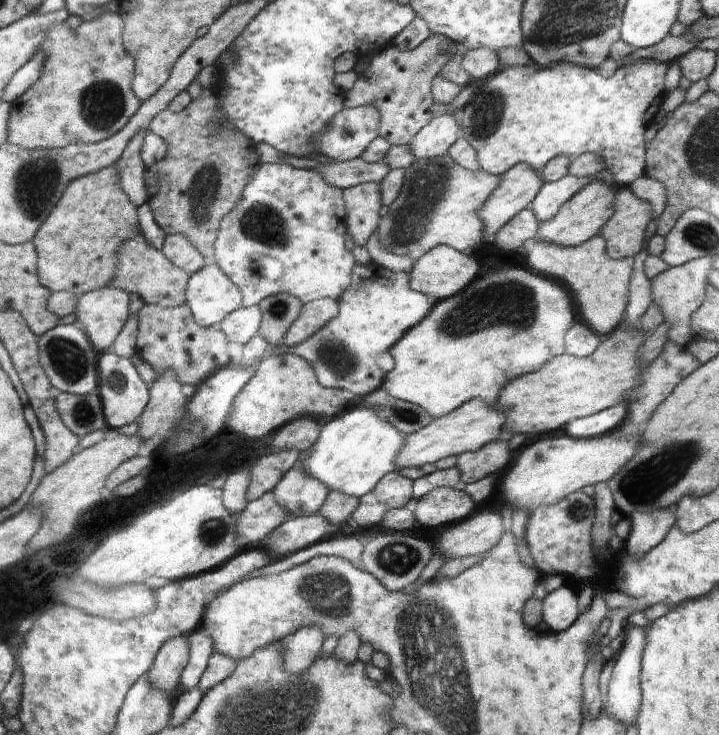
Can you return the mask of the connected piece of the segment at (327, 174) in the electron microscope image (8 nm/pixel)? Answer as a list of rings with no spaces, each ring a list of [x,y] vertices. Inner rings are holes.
[[[352,159],[349,161],[332,162],[332,164],[323,165],[320,169],[313,168],[314,171],[320,171],[328,184],[333,184],[341,189],[358,186],[360,183],[379,183],[390,172],[390,165],[384,159],[377,163],[369,163],[364,159]]]

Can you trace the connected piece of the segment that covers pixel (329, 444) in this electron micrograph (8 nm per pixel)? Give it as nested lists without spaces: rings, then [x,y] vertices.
[[[360,407],[324,423],[313,444],[311,454],[303,463],[307,475],[312,475],[333,490],[358,497],[374,490],[384,475],[397,471],[399,454],[407,443],[407,434],[400,432],[370,407]]]

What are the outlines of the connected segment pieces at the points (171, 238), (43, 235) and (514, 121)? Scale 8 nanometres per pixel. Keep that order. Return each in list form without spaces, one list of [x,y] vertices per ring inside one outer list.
[[[166,235],[161,251],[176,267],[188,274],[194,274],[204,268],[205,256],[182,235]]]
[[[117,165],[74,180],[34,240],[39,249],[42,284],[53,292],[68,291],[78,296],[112,285],[125,241],[136,236],[137,210],[122,188]]]
[[[637,60],[629,65],[620,63],[614,75],[604,77],[598,70],[567,62],[545,67],[534,62],[503,67],[489,76],[483,86],[477,88],[472,100],[458,112],[460,133],[476,149],[480,169],[488,174],[502,175],[518,163],[541,170],[555,156],[575,158],[590,153],[603,160],[604,170],[612,176],[617,188],[630,188],[636,179],[644,176],[644,132],[666,98],[664,74],[668,68],[668,63]]]

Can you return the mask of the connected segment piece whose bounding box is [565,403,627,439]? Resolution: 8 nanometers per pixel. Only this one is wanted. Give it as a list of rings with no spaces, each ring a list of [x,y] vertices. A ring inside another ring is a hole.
[[[620,403],[612,406],[612,408],[597,412],[595,415],[580,417],[573,420],[568,428],[565,428],[566,432],[570,437],[577,439],[589,439],[611,434],[621,426],[622,420],[625,419],[627,414],[626,410],[627,405]]]

